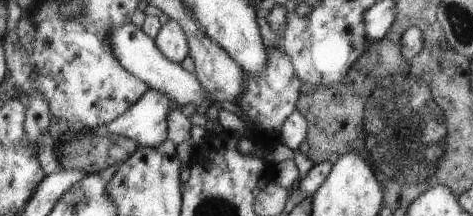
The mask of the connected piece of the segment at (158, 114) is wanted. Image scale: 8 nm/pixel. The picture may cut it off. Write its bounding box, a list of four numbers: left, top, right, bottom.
[94,89,178,147]

